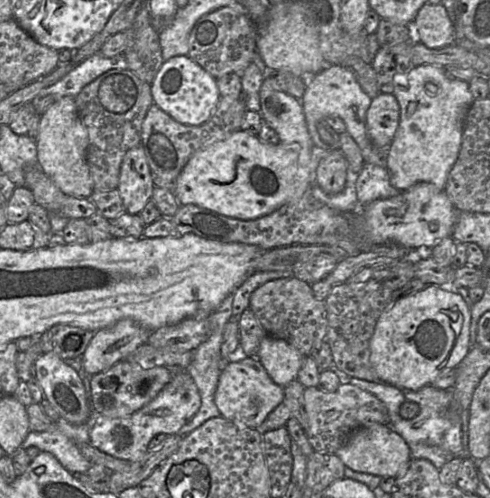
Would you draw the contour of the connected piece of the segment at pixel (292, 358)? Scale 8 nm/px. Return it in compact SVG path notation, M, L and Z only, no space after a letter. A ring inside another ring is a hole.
M269 334L261 340L256 354L273 382L281 387L297 379L305 357L286 341Z

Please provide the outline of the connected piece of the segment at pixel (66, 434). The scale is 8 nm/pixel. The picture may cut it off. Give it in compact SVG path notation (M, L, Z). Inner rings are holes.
M61 417L56 421L55 431L30 431L19 448L37 447L54 455L70 473L82 474L92 466L80 452L80 444L85 443L90 443L86 423L74 425Z

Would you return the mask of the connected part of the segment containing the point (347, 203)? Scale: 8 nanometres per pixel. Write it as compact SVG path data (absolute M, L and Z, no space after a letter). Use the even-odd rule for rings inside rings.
M348 167L347 182L342 192L329 195L320 186L312 186L312 194L315 199L324 203L331 209L341 213L360 213L360 205L357 198L356 181L360 173L352 172Z

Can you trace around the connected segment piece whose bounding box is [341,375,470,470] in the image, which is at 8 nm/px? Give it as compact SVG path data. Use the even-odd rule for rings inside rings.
M341 375L341 383L350 383L375 395L386 406L389 414L390 428L403 437L411 450L411 459L426 459L438 470L453 458L467 458L468 451L462 445L462 422L457 411L452 390L442 390L433 385L424 386L417 391L402 390L386 383L374 383L358 378ZM405 401L419 405L419 413L406 420L399 415L399 407Z

